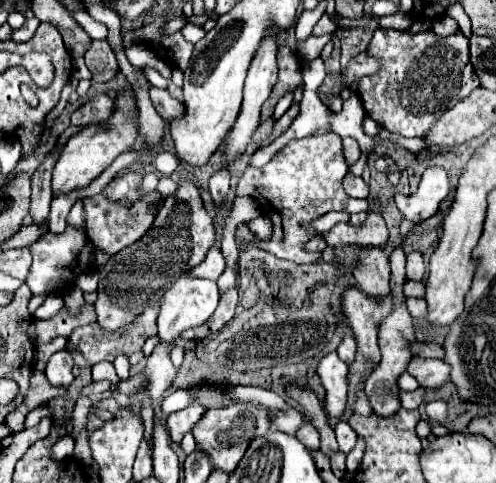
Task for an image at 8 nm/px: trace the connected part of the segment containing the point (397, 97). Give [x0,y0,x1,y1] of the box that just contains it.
[358,28,480,138]

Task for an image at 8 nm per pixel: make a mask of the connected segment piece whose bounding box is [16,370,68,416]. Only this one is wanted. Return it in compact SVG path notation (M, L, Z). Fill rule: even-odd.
M34 370L32 374L32 380L30 380L30 390L26 394L26 400L24 400L24 406L20 406L16 412L22 412L22 414L16 414L16 416L24 416L28 414L30 410L38 408L40 404L46 404L58 396L66 396L66 388L52 388L52 384L48 384L48 378L44 376L44 372L38 372Z

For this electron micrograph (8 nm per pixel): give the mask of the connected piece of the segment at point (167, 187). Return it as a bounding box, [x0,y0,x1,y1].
[157,176,178,197]

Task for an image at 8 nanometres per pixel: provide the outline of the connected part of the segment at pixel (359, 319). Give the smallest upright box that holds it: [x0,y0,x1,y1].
[344,286,392,366]

